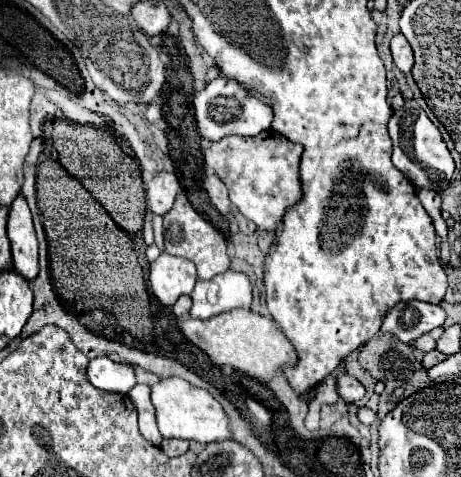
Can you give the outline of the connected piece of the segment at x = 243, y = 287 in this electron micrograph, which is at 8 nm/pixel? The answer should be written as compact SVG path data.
M227 270L211 280L199 280L193 294L193 306L189 316L195 320L209 320L213 316L219 316L223 312L235 310L235 308L251 308L253 302L253 292L251 292L251 280L245 272L237 272L237 270Z

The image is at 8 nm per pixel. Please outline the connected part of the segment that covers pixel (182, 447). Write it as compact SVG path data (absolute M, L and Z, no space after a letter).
M169 438L161 442L161 450L169 456L181 456L189 450L189 440L181 440L181 438Z

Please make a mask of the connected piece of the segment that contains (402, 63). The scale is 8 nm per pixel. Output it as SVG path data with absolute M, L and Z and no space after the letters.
M397 34L393 40L391 40L391 54L393 54L393 62L395 66L409 74L413 64L415 64L415 58L413 58L413 50L411 50L411 44L407 42L407 38L403 34Z

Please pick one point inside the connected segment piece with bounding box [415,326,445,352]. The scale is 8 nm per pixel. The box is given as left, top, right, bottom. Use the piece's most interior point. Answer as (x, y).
(428, 342)

